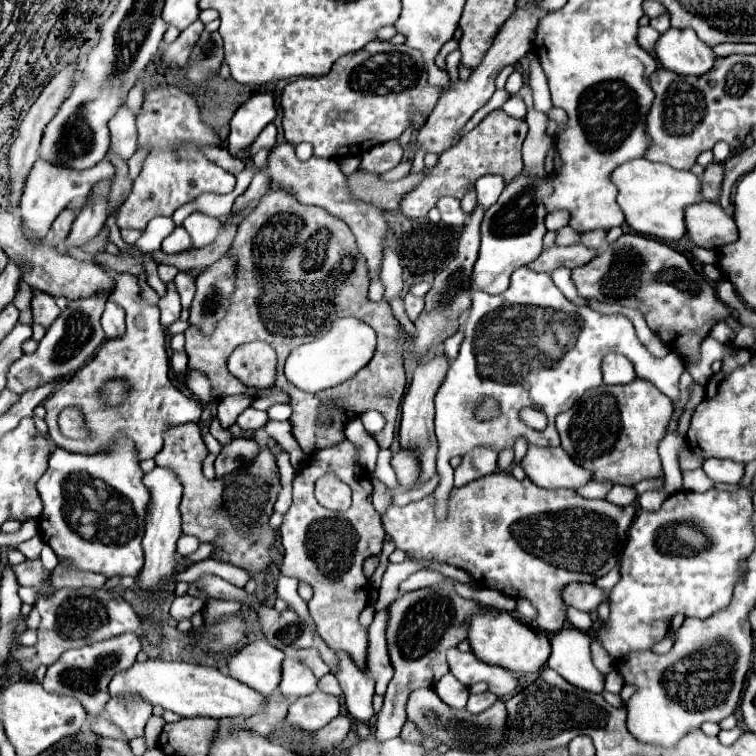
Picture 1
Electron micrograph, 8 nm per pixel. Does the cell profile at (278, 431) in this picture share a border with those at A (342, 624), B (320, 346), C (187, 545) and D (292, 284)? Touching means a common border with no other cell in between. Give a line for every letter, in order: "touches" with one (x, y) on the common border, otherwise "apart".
A: touches (302, 463)
B: apart
C: apart
D: touches (296, 439)

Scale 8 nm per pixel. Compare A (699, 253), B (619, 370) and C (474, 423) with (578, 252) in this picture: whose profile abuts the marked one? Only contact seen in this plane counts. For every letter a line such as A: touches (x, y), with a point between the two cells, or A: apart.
A: apart
B: apart
C: touches (537, 271)

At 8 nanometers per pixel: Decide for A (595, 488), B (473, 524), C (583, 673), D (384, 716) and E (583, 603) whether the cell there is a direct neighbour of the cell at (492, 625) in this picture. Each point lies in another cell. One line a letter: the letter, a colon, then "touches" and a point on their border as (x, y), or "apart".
A: apart
B: touches (543, 631)
C: touches (550, 650)
D: touches (467, 628)
E: apart

